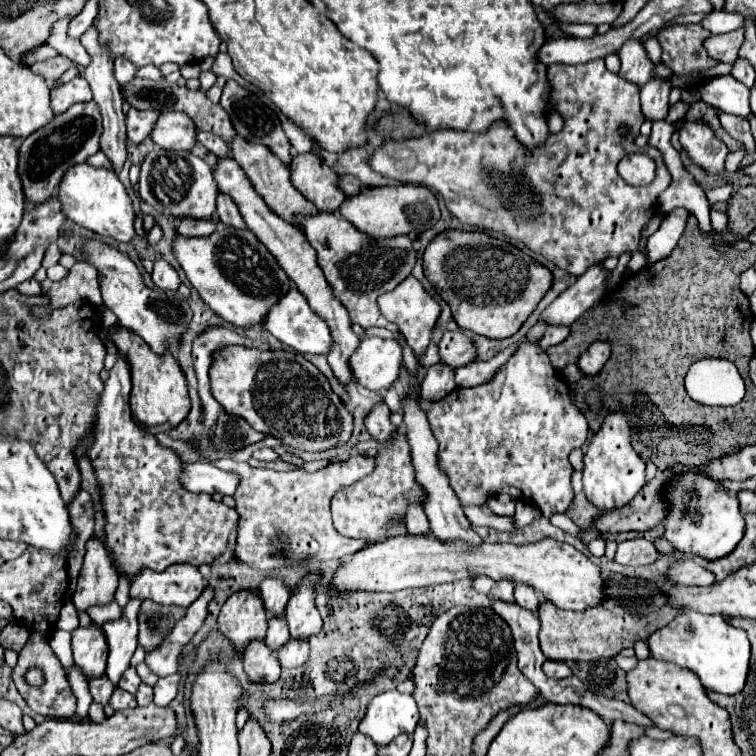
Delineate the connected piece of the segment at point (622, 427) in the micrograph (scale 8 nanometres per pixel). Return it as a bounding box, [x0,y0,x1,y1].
[584,412,644,510]

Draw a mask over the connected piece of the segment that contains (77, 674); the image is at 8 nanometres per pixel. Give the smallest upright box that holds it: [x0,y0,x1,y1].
[66,664,92,718]

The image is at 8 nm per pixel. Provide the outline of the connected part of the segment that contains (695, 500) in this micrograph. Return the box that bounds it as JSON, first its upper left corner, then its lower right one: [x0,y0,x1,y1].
[662,470,744,560]

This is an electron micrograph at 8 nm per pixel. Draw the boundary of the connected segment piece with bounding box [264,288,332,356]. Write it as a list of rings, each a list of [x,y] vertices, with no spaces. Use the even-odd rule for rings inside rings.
[[[292,288],[292,292],[288,292],[288,296],[284,296],[280,304],[272,308],[272,312],[268,312],[268,322],[264,322],[264,328],[274,338],[278,338],[280,342],[294,348],[300,354],[324,354],[326,356],[332,348],[332,336],[330,336],[328,324],[310,308],[308,300],[304,300],[304,296],[296,288]]]

